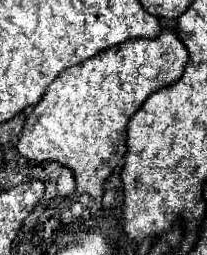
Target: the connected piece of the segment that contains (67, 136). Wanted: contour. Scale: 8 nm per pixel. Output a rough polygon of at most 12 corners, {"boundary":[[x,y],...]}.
{"boundary":[[176,29],[66,69],[18,153],[102,197],[130,117],[178,81]]}

